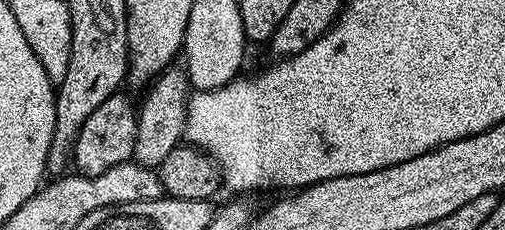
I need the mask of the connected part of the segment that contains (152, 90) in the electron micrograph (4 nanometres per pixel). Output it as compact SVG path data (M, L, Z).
M181 68L165 70L150 81L144 91L145 99L139 102L135 152L132 161L141 166L155 168L163 164L163 160L167 160L167 156L175 147L182 145L190 93L191 87L186 71Z

